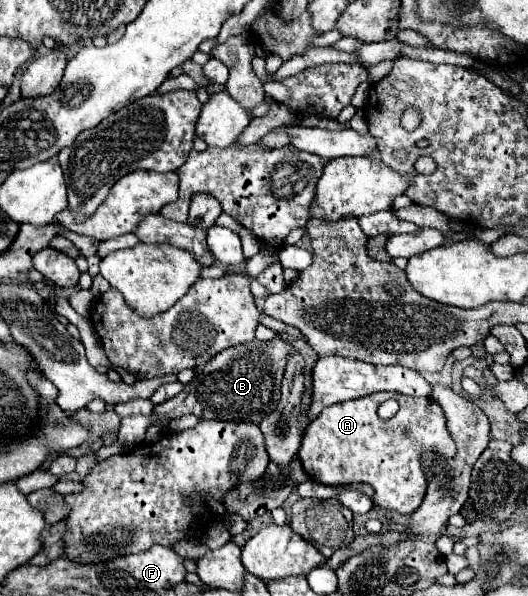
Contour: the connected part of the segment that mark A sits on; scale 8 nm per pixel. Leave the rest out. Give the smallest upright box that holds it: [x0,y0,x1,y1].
[299,393,457,515]

